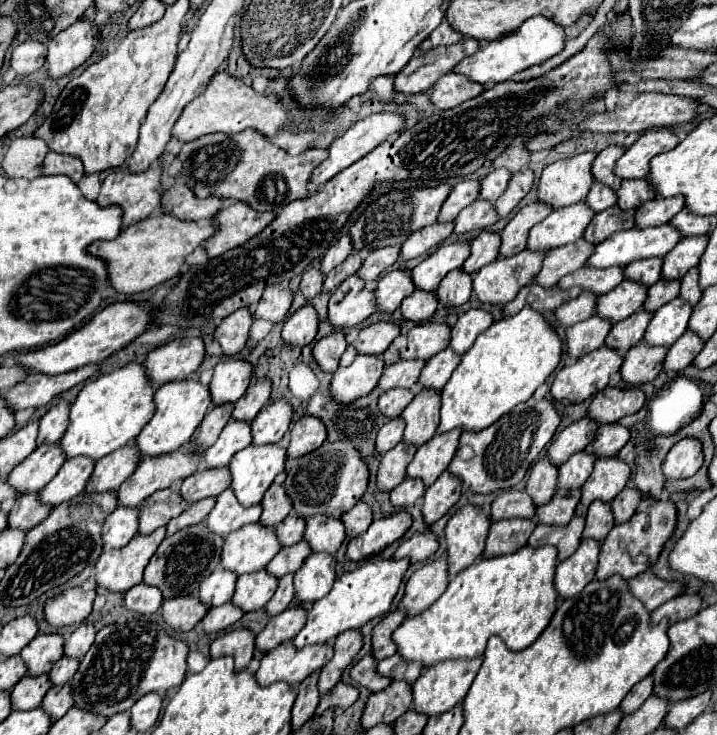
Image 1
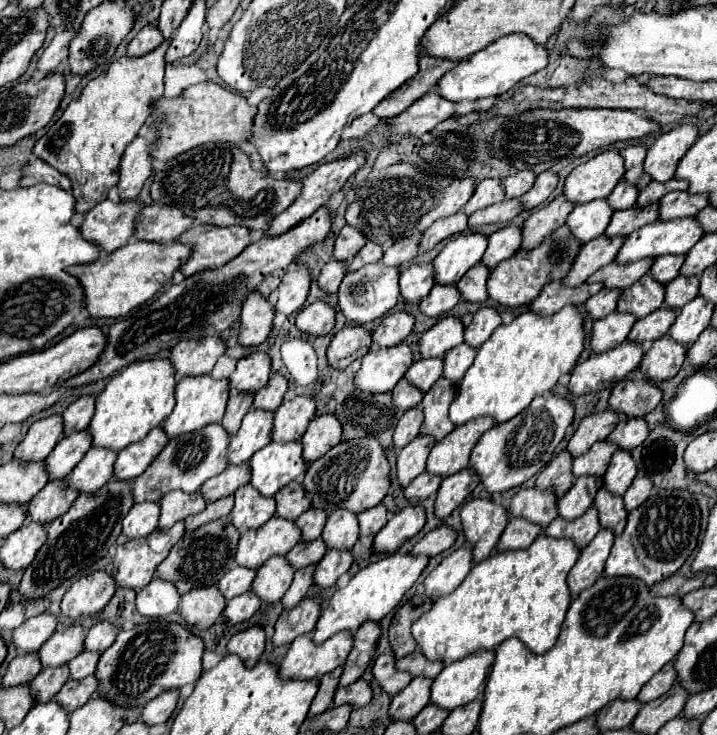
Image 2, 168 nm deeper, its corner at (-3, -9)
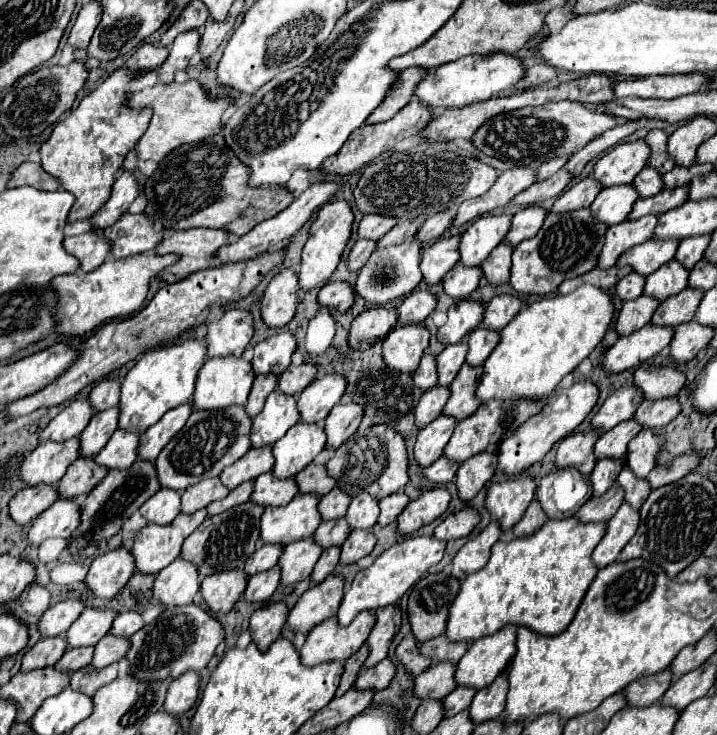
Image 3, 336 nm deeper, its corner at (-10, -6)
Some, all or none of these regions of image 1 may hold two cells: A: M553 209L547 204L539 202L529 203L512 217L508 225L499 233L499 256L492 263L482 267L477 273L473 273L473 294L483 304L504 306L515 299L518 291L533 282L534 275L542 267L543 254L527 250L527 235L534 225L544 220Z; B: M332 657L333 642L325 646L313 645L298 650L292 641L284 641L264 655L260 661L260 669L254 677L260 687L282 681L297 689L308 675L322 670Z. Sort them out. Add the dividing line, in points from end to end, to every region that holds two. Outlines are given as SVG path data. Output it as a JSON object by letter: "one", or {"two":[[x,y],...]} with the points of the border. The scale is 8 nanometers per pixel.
{"A":{"two":[[526,250],[521,250],[511,256],[499,256]]},"B":"one"}

